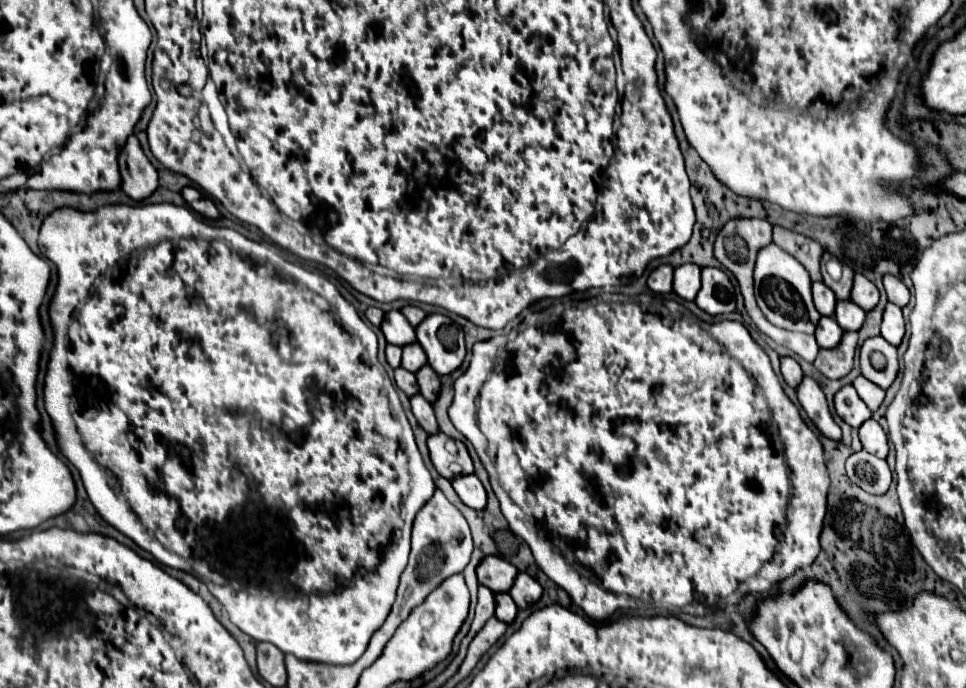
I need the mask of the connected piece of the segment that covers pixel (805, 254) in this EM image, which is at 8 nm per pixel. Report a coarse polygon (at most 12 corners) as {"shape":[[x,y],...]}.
{"shape":[[774,226],[774,242],[822,280],[816,240],[788,228]]}

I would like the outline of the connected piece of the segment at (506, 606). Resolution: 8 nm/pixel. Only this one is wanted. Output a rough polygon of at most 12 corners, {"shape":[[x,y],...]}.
{"shape":[[508,592],[494,594],[496,618],[510,624],[518,612]]}

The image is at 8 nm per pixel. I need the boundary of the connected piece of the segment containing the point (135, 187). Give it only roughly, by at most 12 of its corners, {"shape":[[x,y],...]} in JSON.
{"shape":[[134,134],[120,148],[122,190],[144,200],[158,188],[158,174]]}

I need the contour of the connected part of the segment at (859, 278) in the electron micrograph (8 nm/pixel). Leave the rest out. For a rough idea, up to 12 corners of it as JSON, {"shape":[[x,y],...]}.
{"shape":[[854,276],[850,300],[870,312],[878,304],[878,288],[866,276]]}

